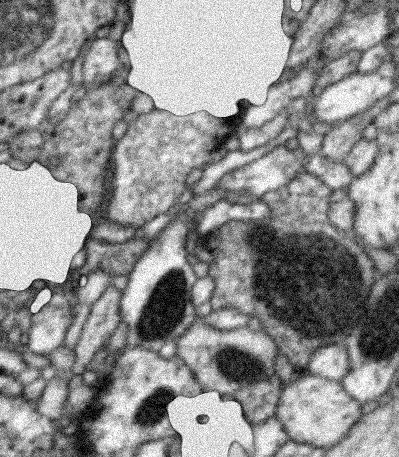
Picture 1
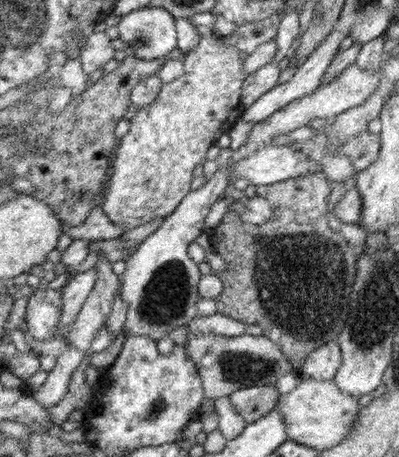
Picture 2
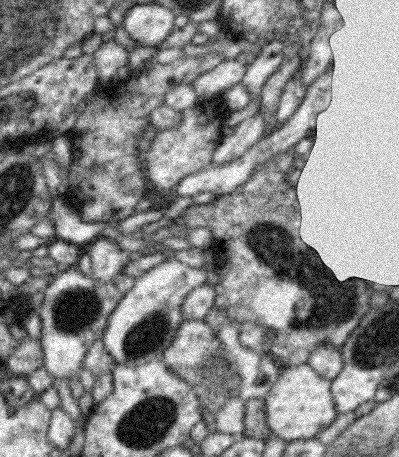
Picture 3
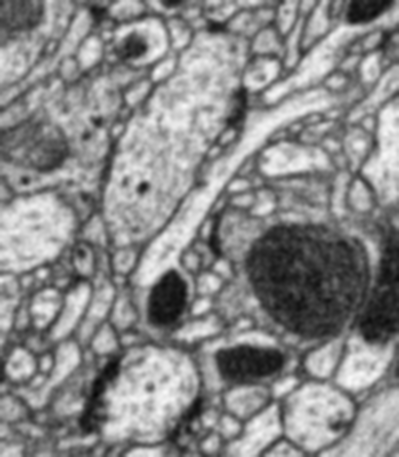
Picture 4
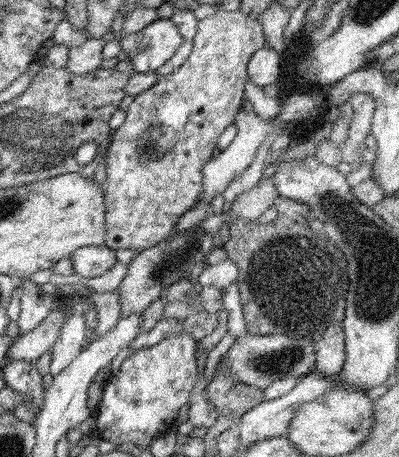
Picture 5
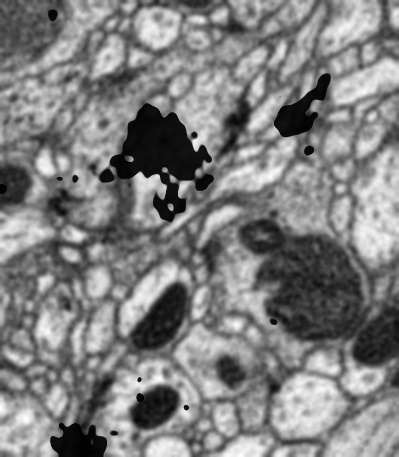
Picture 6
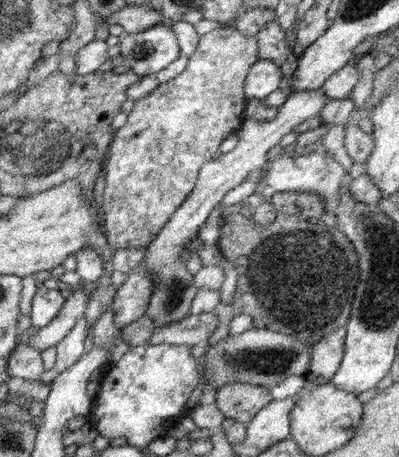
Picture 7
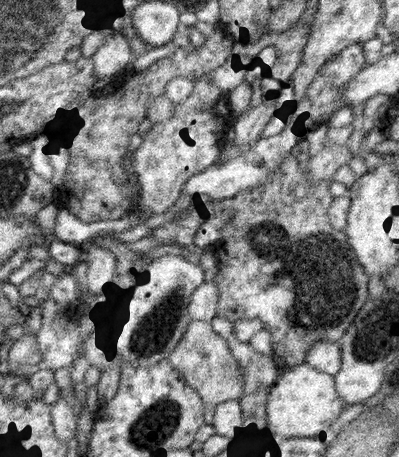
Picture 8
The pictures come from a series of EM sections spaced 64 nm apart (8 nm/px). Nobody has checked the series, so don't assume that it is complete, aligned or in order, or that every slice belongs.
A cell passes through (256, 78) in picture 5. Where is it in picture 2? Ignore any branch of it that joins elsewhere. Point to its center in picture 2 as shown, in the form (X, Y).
(265, 79)

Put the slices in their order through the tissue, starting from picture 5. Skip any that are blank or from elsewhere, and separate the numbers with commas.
5, 7, 4, 2, 1, 6, 8, 3

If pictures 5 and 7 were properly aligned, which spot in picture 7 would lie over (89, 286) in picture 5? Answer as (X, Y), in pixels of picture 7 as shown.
(91, 290)

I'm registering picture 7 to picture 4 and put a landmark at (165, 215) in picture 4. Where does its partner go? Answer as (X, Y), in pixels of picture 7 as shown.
(169, 204)

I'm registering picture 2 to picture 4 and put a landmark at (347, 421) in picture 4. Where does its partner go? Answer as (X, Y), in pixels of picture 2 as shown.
(353, 422)

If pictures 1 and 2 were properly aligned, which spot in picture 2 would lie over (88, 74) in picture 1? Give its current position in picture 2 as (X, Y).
(87, 71)

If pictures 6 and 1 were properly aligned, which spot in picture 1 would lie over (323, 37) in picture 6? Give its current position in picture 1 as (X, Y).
(321, 41)

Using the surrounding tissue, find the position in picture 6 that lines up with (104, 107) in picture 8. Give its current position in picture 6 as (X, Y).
(107, 109)

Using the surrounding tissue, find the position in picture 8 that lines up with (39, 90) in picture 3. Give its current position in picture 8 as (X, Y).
(36, 91)

